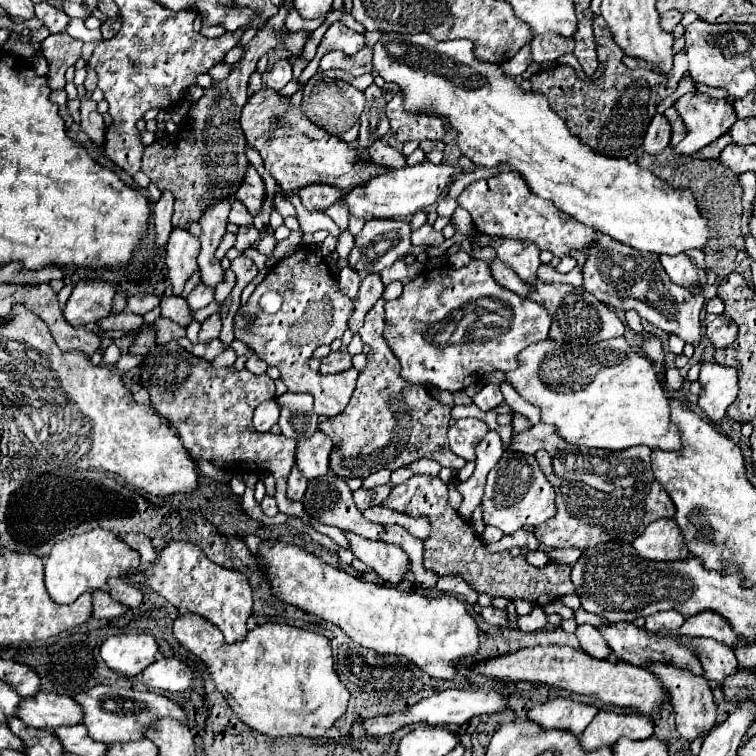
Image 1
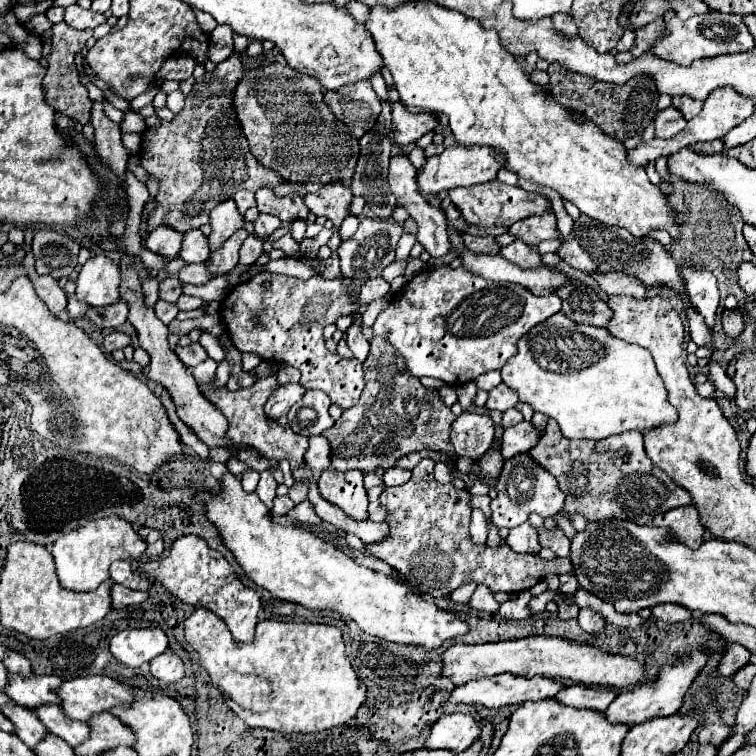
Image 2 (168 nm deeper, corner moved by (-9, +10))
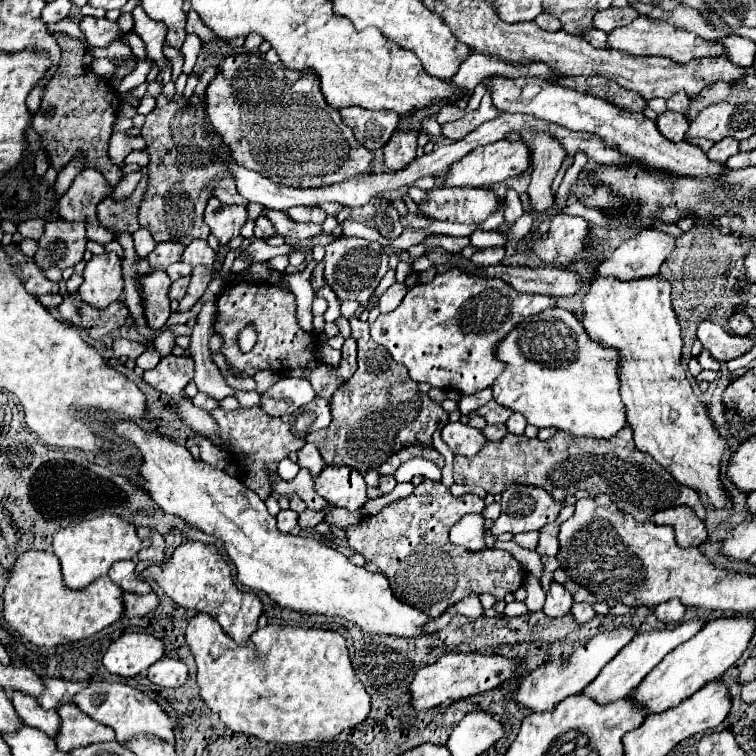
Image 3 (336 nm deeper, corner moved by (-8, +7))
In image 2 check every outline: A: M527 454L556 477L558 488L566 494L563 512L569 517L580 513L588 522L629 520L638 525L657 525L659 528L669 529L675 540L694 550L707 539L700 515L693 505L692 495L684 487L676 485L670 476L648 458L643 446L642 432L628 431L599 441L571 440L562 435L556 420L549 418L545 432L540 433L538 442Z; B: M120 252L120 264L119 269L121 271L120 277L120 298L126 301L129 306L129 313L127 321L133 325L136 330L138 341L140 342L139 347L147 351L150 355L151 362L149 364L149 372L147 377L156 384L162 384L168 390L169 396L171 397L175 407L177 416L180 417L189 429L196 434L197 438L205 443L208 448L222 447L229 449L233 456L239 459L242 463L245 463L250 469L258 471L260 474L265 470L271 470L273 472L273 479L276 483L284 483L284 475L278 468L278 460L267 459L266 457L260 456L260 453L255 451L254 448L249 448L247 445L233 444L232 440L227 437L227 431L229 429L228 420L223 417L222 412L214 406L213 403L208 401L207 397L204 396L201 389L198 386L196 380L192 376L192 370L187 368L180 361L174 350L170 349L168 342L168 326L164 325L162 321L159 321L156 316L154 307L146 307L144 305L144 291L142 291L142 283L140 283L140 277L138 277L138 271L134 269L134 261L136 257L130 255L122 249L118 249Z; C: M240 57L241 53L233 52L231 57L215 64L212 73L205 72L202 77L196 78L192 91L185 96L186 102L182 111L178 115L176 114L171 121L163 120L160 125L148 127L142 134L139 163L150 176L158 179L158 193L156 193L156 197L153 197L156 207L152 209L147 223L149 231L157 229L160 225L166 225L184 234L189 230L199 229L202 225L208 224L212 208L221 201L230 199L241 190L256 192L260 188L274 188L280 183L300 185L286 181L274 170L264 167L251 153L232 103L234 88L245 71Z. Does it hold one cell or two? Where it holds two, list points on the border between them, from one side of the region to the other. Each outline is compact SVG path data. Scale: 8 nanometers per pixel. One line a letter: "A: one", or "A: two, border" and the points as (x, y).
A: two, border (692, 504), (665, 510), (652, 520), (653, 523)
B: one
C: one

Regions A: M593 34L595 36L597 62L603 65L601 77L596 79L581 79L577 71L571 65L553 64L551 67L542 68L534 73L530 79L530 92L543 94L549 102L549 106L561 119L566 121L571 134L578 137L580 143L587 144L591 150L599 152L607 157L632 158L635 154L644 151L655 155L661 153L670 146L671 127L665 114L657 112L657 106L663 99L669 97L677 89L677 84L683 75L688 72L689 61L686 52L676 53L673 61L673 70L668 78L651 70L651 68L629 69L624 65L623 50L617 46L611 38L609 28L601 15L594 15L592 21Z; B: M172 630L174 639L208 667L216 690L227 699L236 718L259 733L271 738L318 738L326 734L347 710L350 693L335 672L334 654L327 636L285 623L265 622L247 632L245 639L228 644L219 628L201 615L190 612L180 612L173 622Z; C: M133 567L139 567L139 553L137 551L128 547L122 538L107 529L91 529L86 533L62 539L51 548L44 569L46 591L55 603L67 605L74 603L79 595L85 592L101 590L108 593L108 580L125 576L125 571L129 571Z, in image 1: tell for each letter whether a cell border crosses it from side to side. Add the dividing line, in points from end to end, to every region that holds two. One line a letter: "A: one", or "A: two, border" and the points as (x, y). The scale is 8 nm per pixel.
A: two, border (656, 113), (644, 132), (641, 150)
B: one
C: one

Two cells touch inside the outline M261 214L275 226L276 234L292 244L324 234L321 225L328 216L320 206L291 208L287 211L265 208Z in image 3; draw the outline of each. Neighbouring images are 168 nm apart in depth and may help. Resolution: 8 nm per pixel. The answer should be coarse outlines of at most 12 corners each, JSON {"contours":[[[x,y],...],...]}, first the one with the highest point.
{"contours":[[[320,206],[291,208],[286,214],[298,222],[322,225],[328,216]],[[265,208],[261,214],[276,234],[292,244],[324,234],[321,225],[298,222],[286,211]]]}

